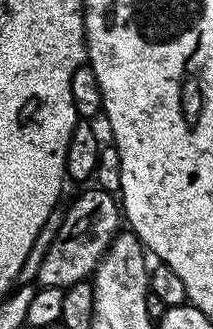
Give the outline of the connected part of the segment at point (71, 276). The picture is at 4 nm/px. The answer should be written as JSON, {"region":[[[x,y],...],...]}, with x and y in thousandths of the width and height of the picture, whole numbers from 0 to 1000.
{"region":[[[418,571],[371,587],[343,623],[324,635],[305,632],[296,647],[268,717],[239,736],[202,796],[164,815],[169,860],[202,875],[315,878],[352,857],[423,848],[577,681],[577,644],[535,587],[526,596],[474,571]]]}

